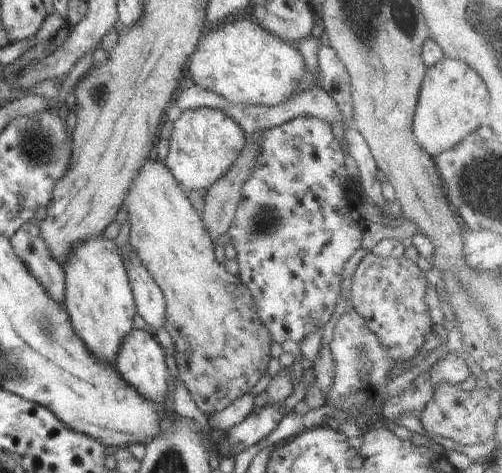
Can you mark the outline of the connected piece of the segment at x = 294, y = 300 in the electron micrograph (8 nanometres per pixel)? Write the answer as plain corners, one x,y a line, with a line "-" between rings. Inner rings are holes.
295,117
279,126
272,126
266,129
261,136
261,148
257,152
257,160
254,162
252,175
244,184
242,199
227,233
230,236
231,243
236,247
236,259
239,265
238,277
249,289
249,293
252,294
253,302
257,307
257,314
260,316
264,327
269,331
272,342
281,344
286,339
292,339
292,341
296,341
299,344
306,335
316,331
318,327
325,326
330,321
336,303
338,303
338,297
340,297
341,290
343,289
341,279
344,264
356,253
357,249
361,248
365,224
360,219
358,210
364,196
359,190
357,180
353,179
346,172
345,161
347,159
348,156
345,155
341,148
341,143
336,139
332,126
327,121
317,117

